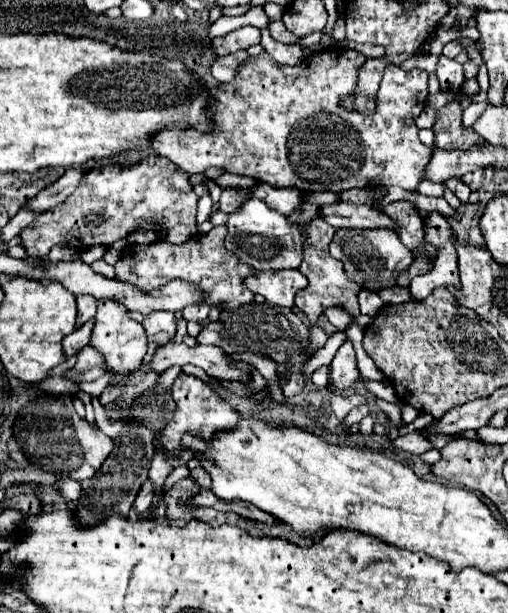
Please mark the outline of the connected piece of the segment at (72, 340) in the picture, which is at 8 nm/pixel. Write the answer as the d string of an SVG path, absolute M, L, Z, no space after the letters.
M94 319L86 321L86 325L84 325L84 327L76 329L74 333L70 333L70 335L64 339L64 351L66 351L66 357L74 355L76 351L80 351L82 347L86 347L86 345L90 343L92 329L94 329Z

